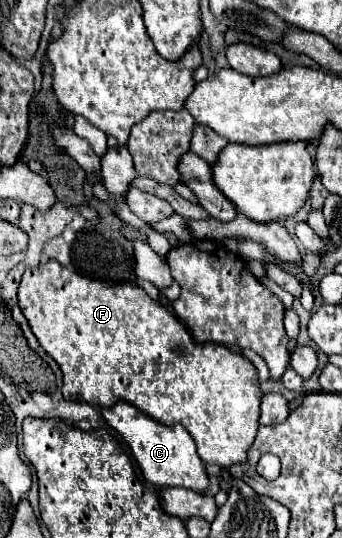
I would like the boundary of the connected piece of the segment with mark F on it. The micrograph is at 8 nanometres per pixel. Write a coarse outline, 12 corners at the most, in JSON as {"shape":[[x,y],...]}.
{"shape":[[49,260],[19,306],[65,400],[247,462],[257,370],[139,286]]}

